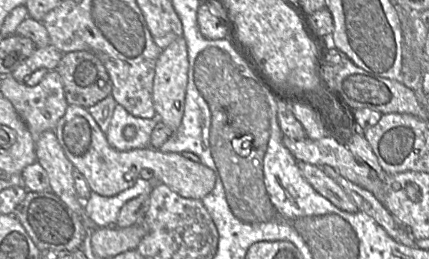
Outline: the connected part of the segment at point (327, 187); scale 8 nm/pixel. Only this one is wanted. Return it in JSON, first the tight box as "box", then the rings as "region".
{"box":[297,161,359,213],"region":[[[298,161],[297,166],[302,176],[315,191],[329,200],[334,206],[349,213],[356,213],[359,211],[352,199],[322,170],[321,167],[302,161]]]}

